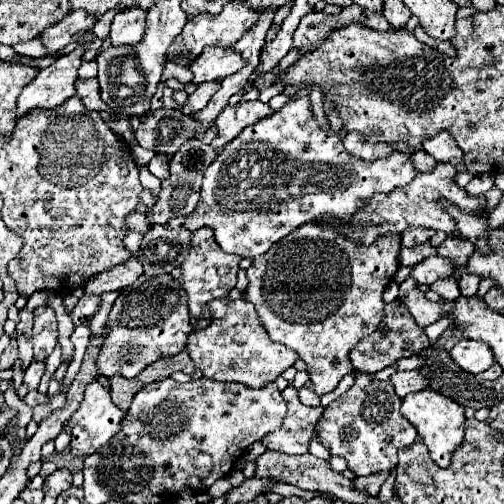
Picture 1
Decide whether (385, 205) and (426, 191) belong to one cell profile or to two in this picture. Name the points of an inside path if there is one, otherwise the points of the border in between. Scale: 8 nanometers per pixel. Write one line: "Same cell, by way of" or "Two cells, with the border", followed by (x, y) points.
Same cell, by way of (388, 202), (404, 201)

